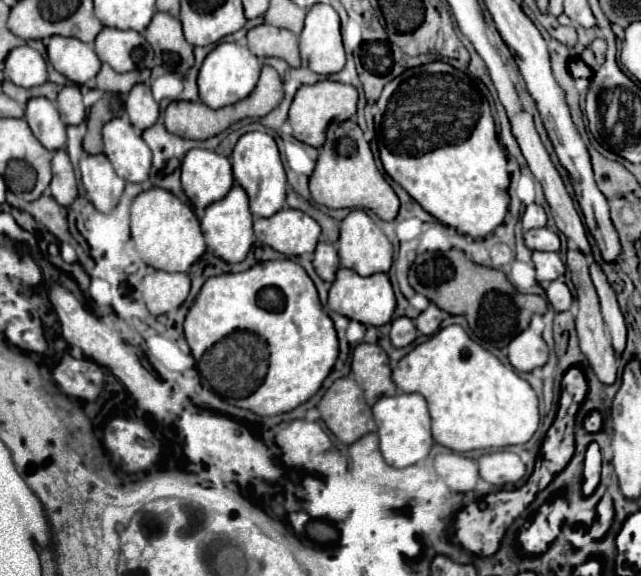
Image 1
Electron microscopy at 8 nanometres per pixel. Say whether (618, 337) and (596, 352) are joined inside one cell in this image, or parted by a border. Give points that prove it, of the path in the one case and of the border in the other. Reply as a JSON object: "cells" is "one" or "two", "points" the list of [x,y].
{"cells":"two","points":[[590,265],[590,276],[600,301],[600,310],[604,324],[610,335],[613,349],[615,349],[618,355]]}

